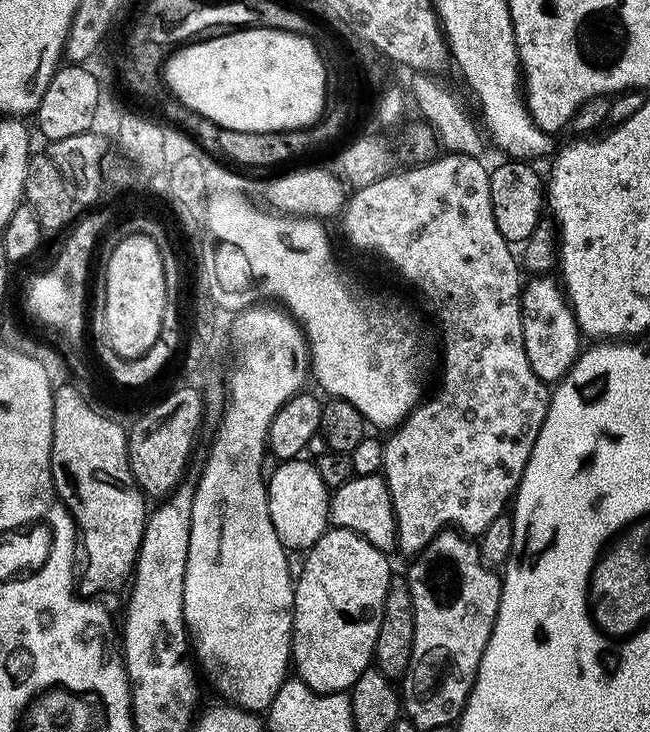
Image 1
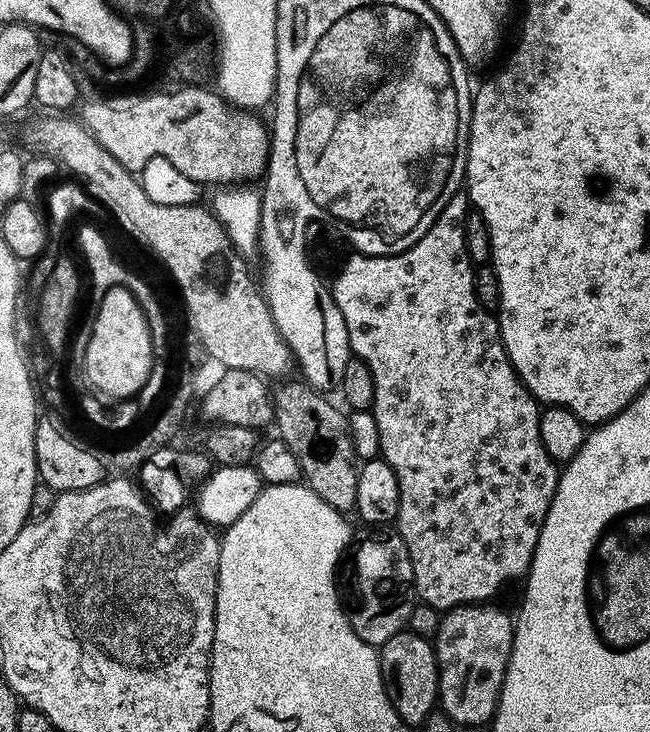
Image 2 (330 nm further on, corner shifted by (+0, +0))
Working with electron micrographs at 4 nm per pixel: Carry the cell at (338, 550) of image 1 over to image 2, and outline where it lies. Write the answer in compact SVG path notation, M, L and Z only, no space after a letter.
M376 526L370 532L357 544L355 541L343 557L342 603L358 638L379 646L408 628L408 619L418 597L412 582L410 554L400 533L392 526Z

